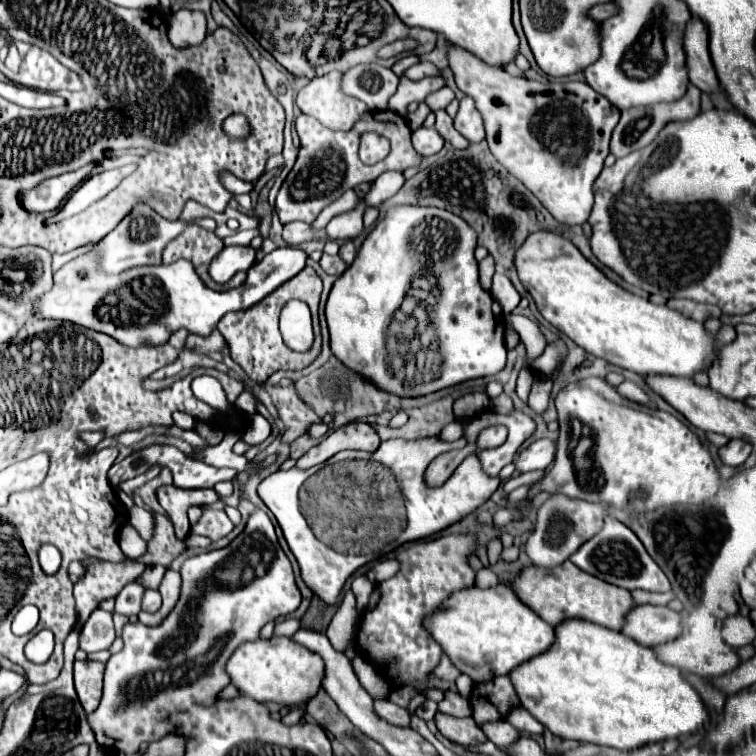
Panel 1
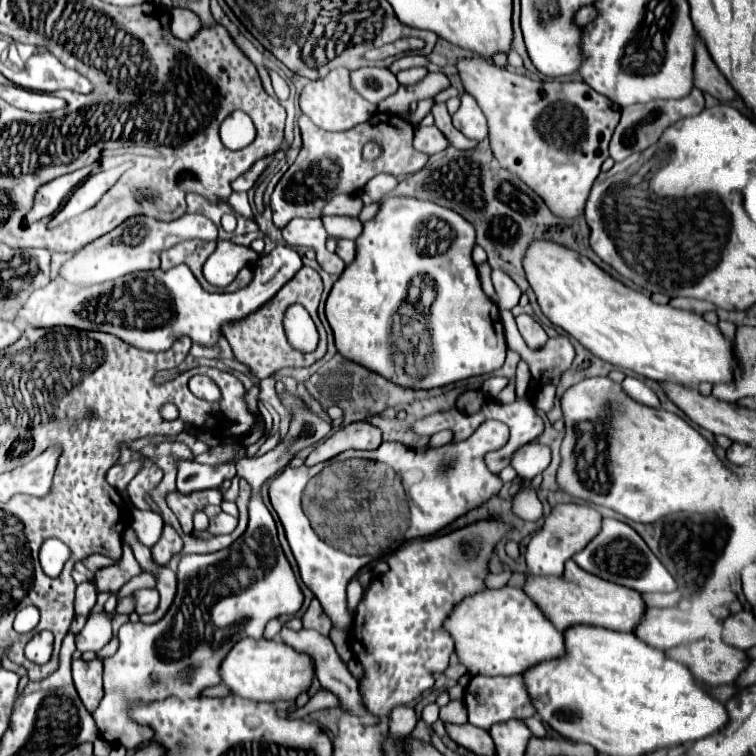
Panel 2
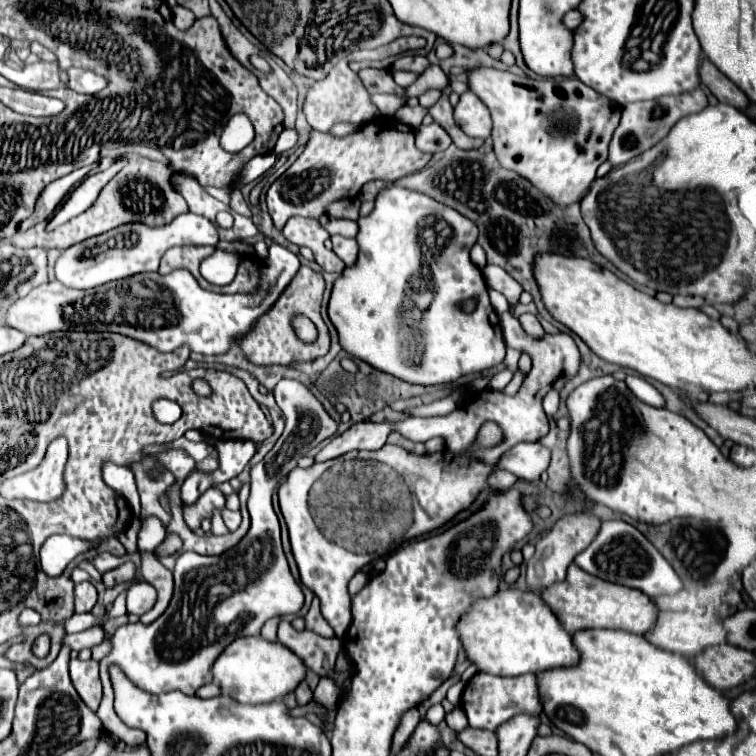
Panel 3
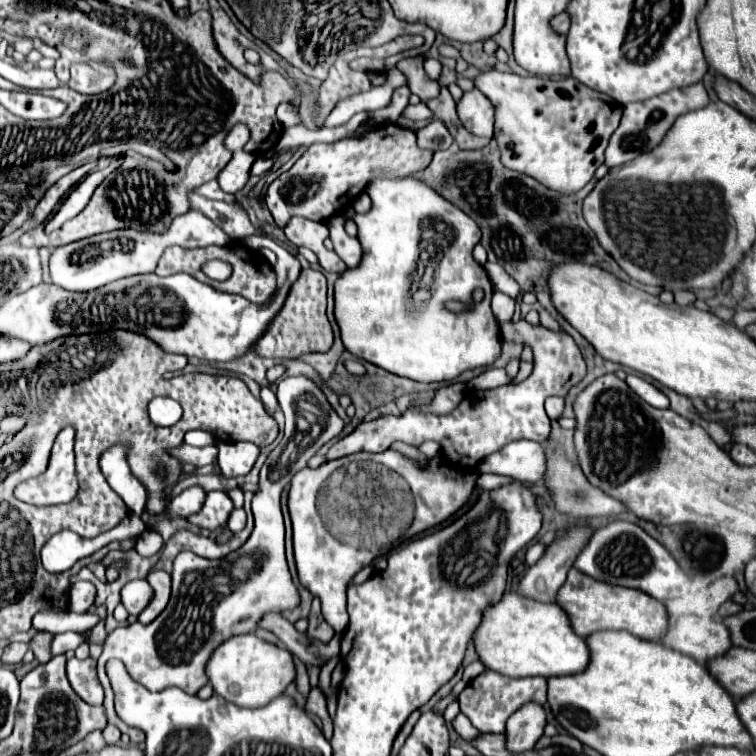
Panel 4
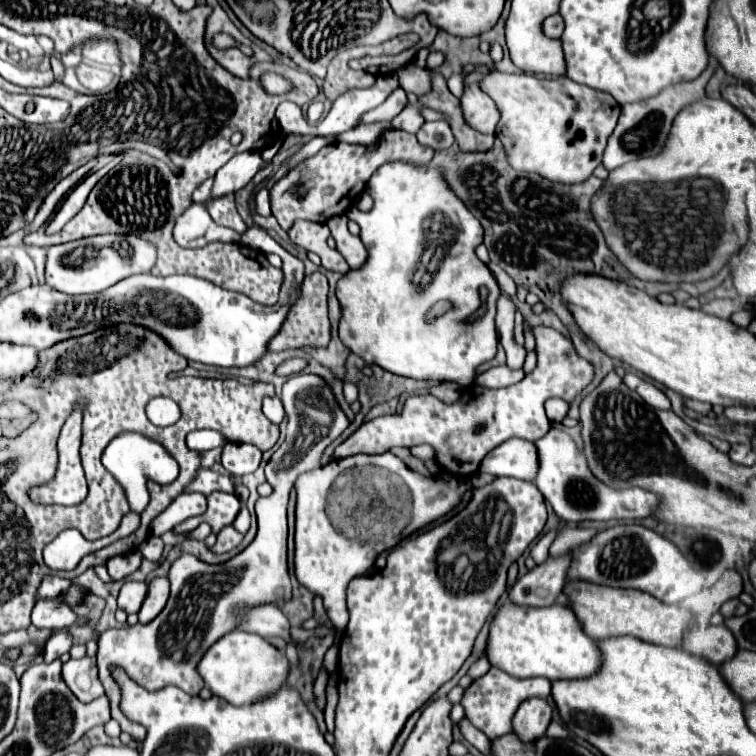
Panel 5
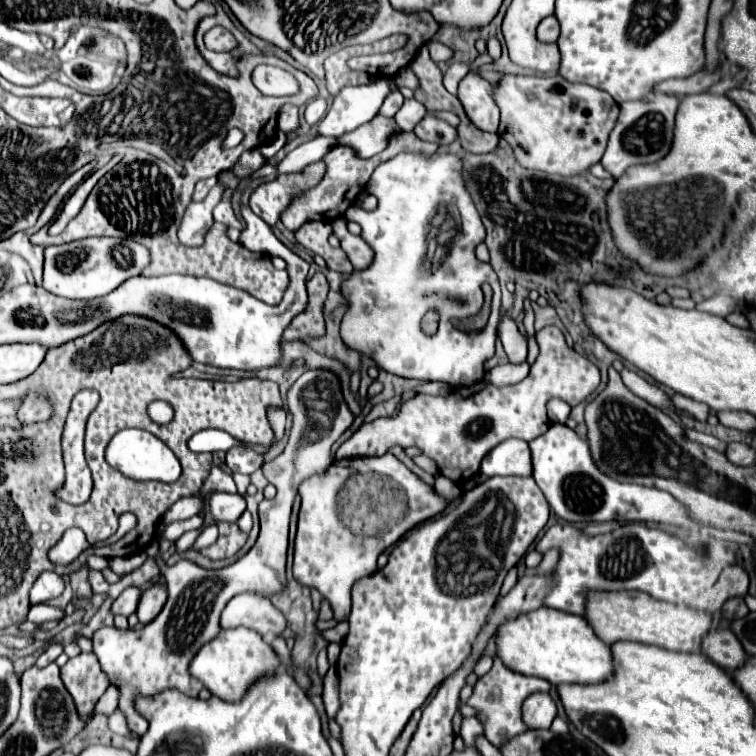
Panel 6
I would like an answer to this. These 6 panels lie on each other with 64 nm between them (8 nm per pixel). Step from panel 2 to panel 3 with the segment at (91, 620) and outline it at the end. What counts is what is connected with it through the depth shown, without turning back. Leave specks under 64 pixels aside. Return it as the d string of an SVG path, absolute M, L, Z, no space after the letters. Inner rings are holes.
M92 626L88 630L84 630L84 632L78 632L78 634L66 634L62 644L68 644L68 646L72 646L72 650L80 652L82 648L98 646L104 638L106 638L104 628L102 626Z

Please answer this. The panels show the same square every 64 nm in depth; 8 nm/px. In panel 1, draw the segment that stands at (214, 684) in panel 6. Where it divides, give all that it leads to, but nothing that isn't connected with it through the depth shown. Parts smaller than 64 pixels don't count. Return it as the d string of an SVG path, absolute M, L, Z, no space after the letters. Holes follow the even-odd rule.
M272 636L268 640L256 640L256 642L246 642L242 644L232 658L226 664L226 672L232 678L232 684L238 686L238 690L256 700L256 702L278 702L282 706L300 706L306 704L308 700L312 700L318 690L322 688L322 678L324 678L324 662L320 662L318 654L312 654L308 648L304 646L296 646L290 638L278 638Z

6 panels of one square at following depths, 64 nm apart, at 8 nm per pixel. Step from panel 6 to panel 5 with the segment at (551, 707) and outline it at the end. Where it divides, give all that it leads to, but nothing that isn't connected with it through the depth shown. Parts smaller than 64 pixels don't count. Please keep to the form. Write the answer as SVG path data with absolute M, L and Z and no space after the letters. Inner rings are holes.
M530 698L520 704L516 718L512 718L512 732L520 738L520 742L534 742L546 732L550 718L550 704L540 698Z

